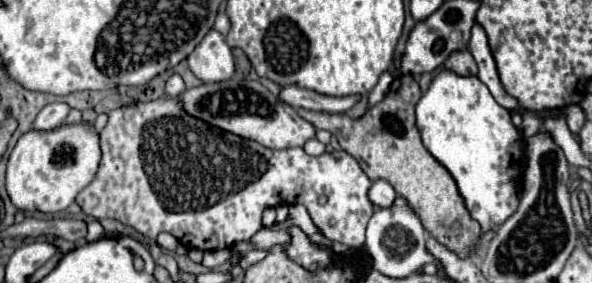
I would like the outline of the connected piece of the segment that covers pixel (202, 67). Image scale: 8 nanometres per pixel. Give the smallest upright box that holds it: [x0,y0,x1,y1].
[188,30,234,82]

